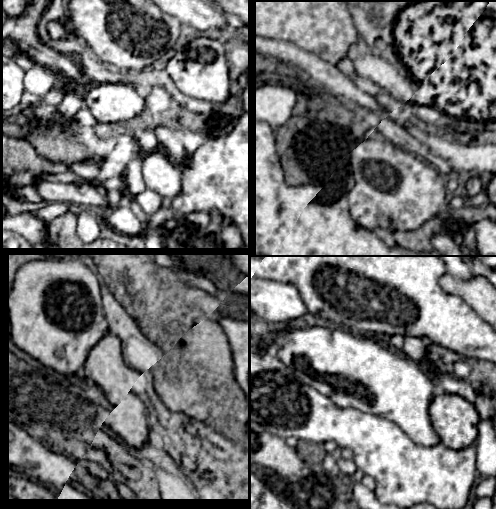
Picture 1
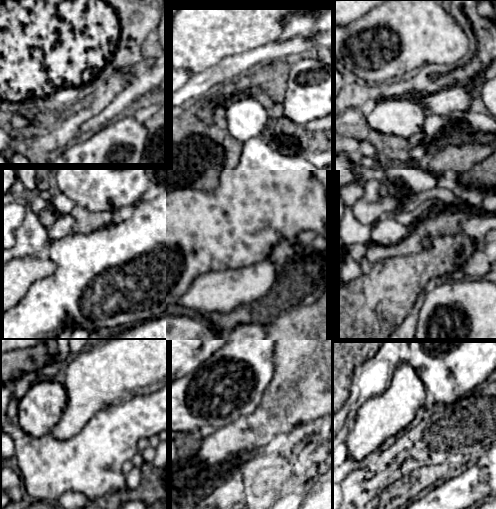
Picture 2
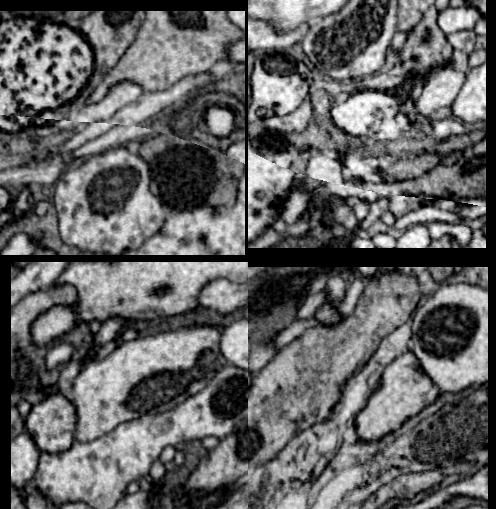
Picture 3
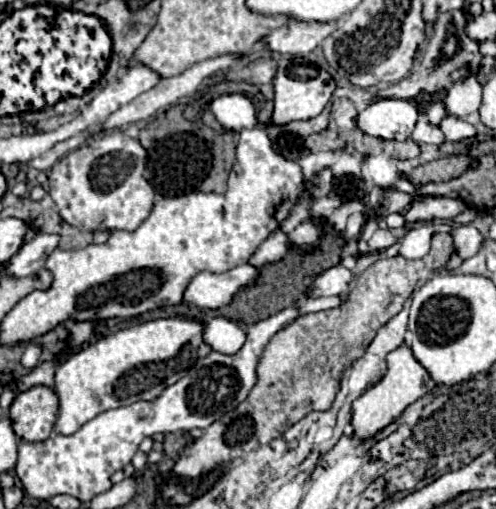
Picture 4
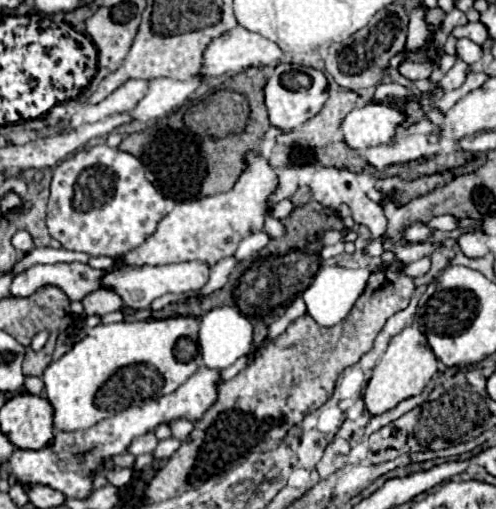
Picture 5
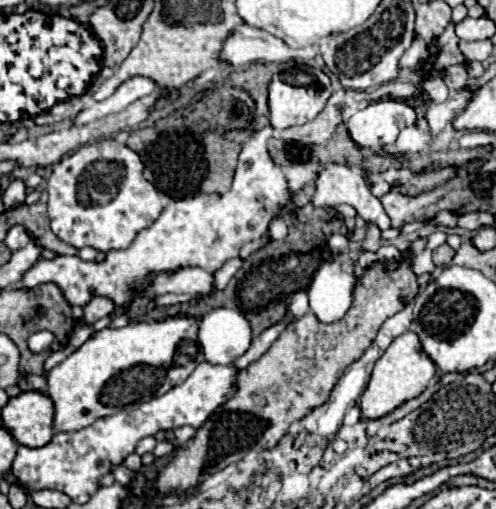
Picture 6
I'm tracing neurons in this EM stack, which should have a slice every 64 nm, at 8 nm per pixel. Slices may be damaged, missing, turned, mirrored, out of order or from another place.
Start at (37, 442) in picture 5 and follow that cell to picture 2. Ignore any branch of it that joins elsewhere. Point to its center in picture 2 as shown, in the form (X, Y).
(41, 410)

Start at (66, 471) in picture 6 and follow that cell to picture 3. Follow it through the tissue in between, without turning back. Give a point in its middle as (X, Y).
(99, 473)

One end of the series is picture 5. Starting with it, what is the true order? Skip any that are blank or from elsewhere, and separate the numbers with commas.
5, 6, 3, 4, 1, 2

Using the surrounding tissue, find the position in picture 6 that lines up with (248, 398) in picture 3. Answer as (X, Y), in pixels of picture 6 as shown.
(246, 384)

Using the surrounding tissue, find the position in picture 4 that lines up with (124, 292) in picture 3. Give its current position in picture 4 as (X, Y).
(103, 283)

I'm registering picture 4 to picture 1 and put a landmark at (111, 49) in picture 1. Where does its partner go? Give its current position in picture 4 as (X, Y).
(393, 65)

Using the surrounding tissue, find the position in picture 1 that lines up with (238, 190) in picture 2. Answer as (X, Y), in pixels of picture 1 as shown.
(266, 183)

